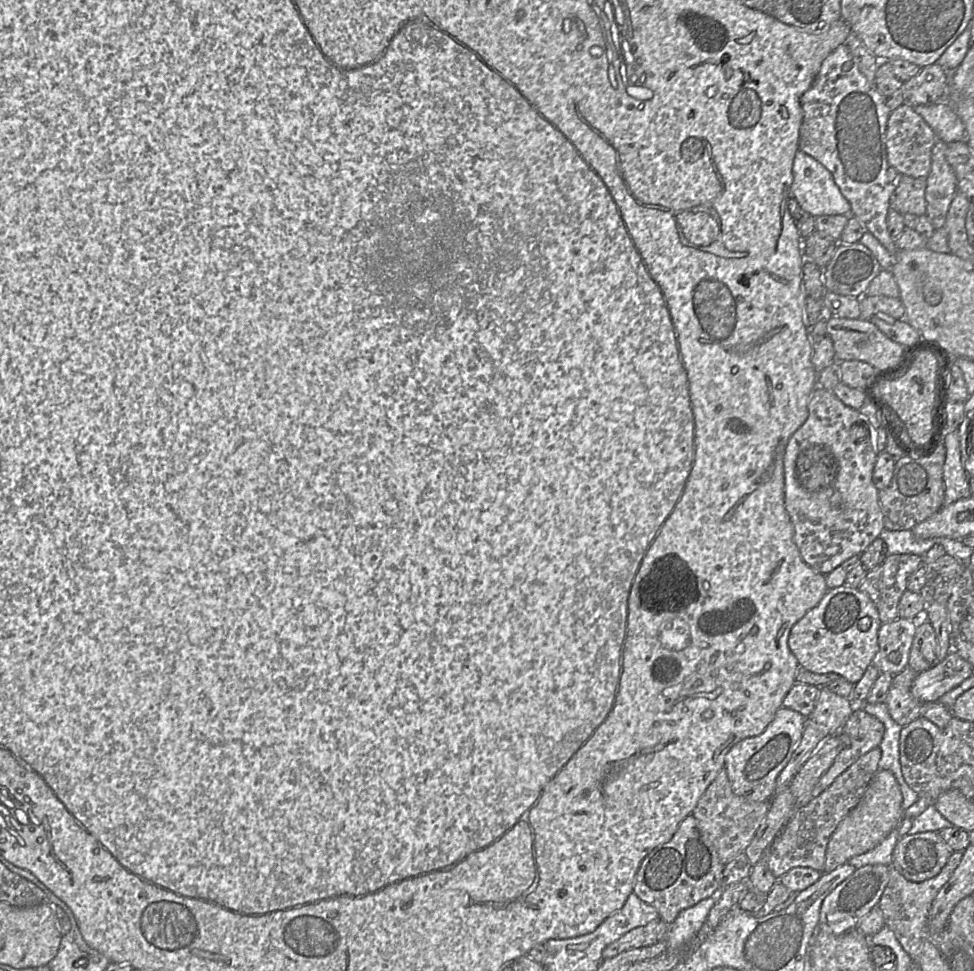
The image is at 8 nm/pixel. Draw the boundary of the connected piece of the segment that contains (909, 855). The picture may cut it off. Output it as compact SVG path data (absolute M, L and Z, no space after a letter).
M921 832L897 841L892 864L907 880L922 882L936 876L953 852L938 832Z

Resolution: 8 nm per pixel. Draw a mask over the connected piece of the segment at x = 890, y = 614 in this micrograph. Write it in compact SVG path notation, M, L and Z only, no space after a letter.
M892 554L880 566L867 572L858 589L875 604L882 623L899 618L898 605L907 590L908 579L922 564L920 556Z

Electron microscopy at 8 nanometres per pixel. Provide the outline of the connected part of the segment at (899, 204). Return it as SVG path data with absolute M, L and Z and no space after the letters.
M899 176L897 187L889 200L890 209L903 215L911 213L922 216L927 206L926 186L926 177Z

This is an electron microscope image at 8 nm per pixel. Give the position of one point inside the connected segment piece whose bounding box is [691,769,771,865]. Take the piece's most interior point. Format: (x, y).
(730, 821)

